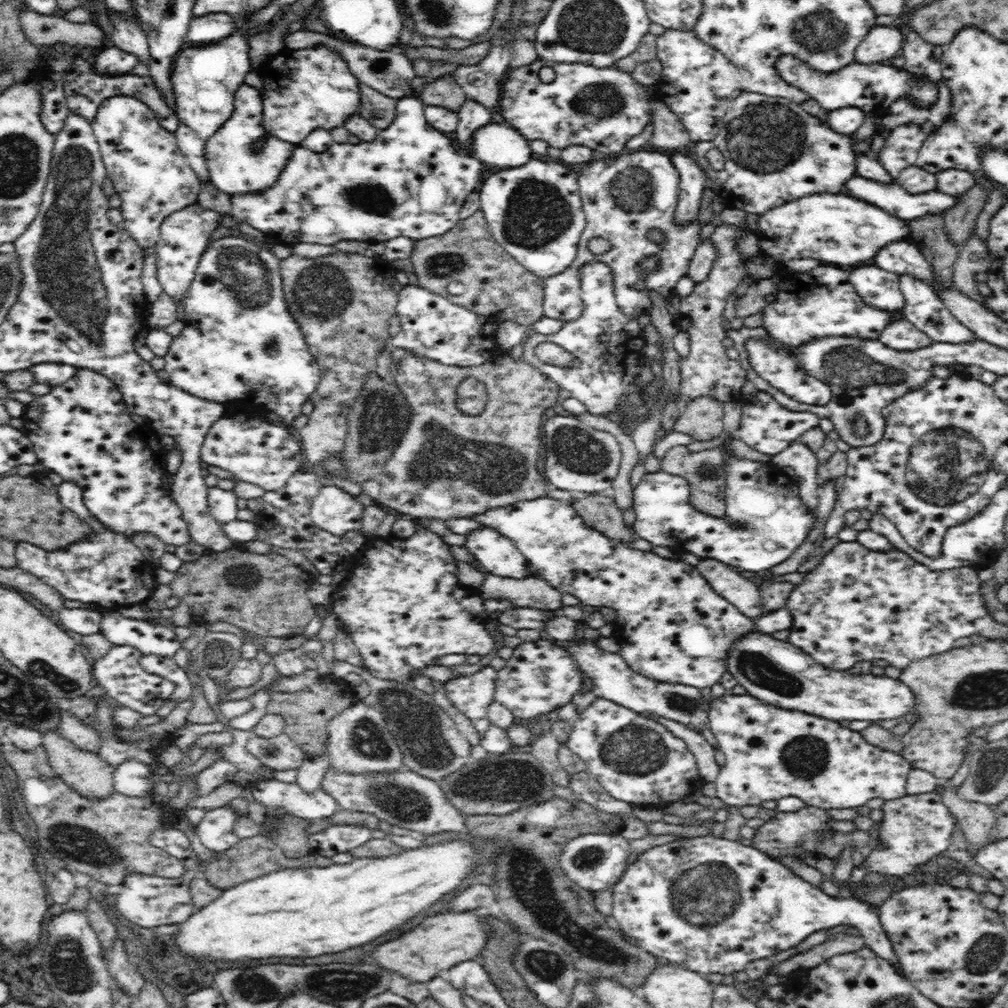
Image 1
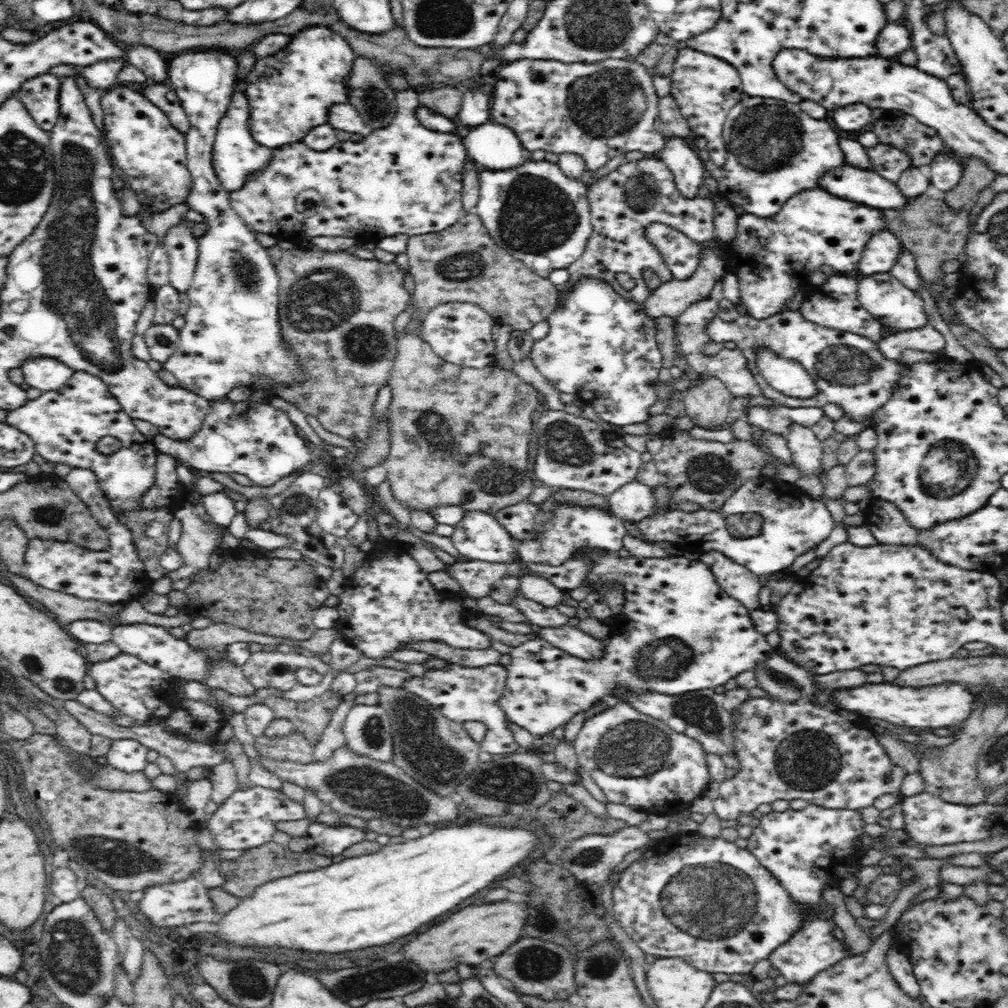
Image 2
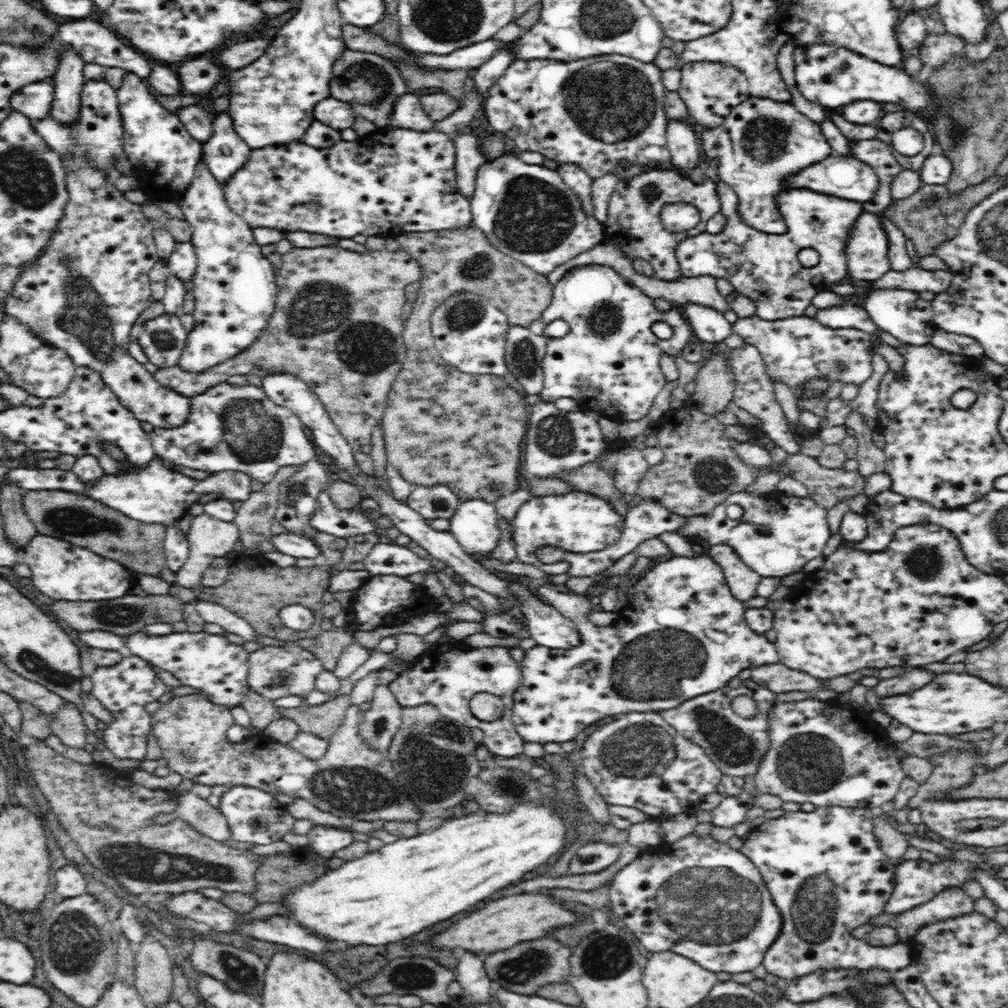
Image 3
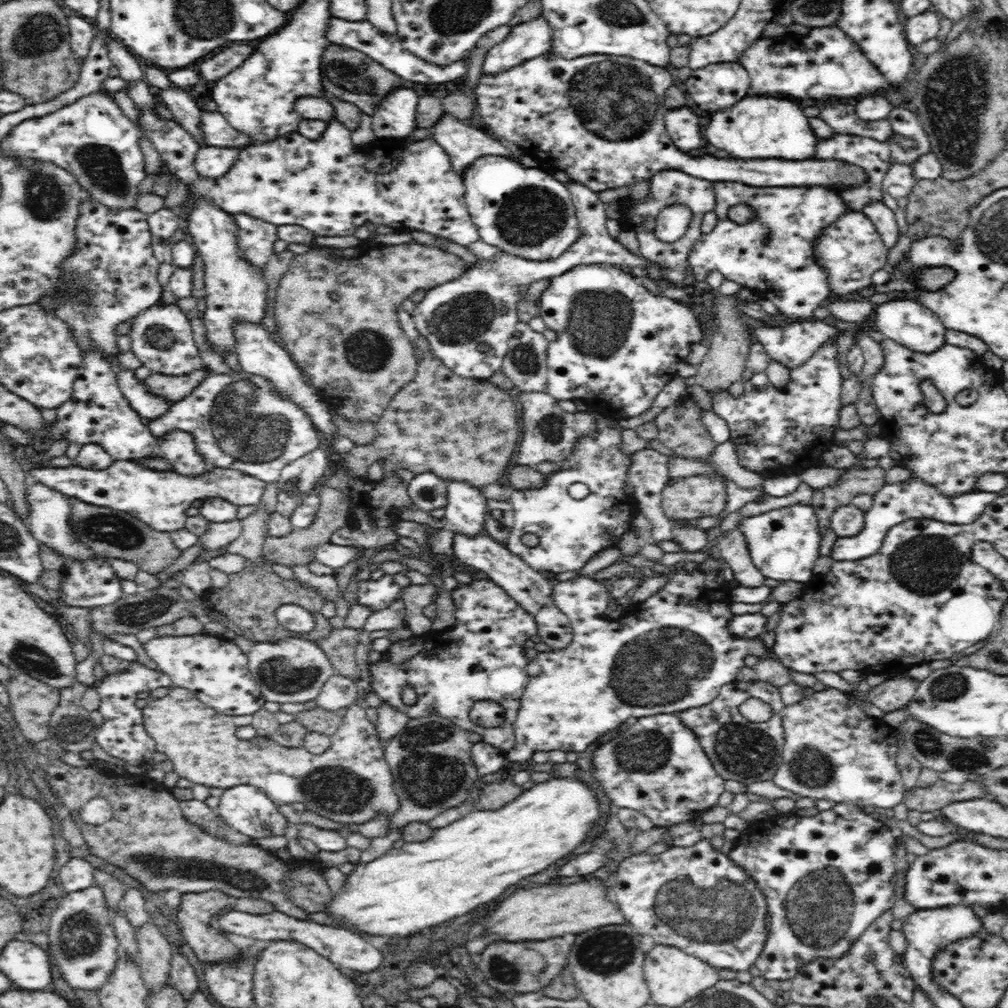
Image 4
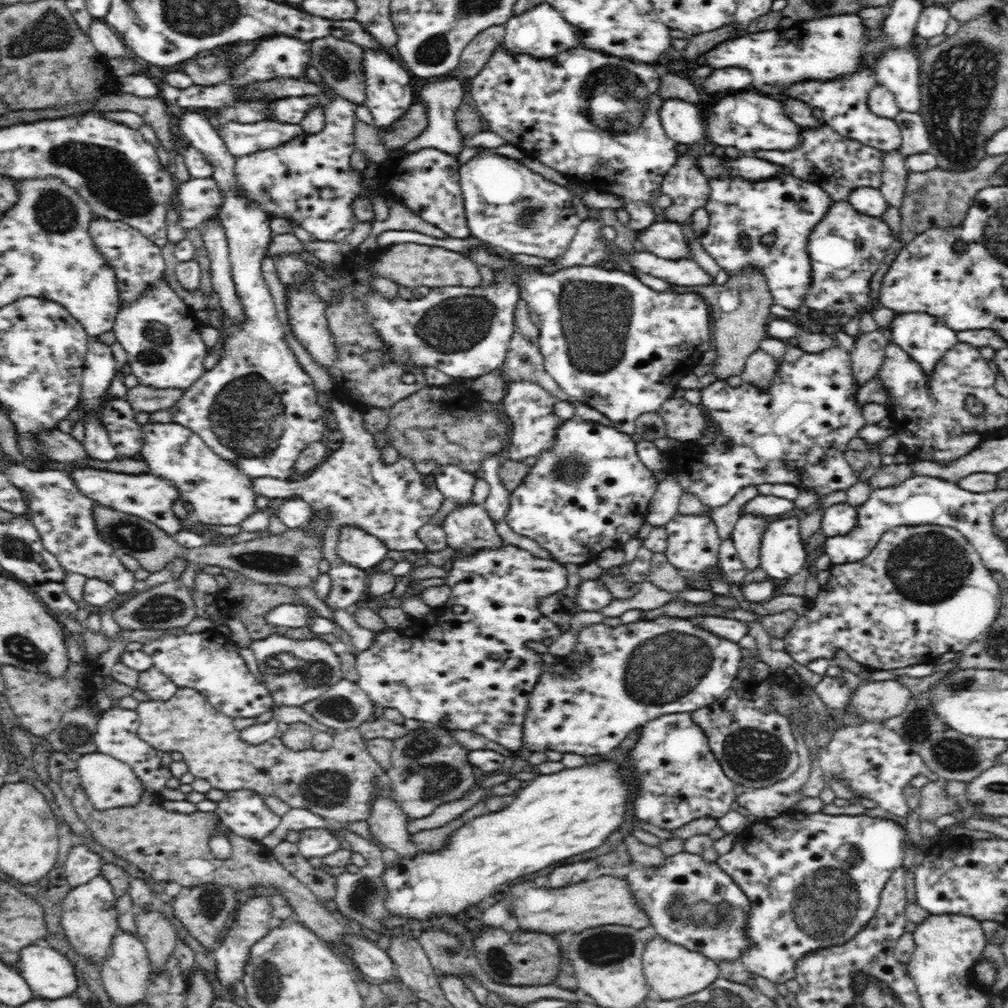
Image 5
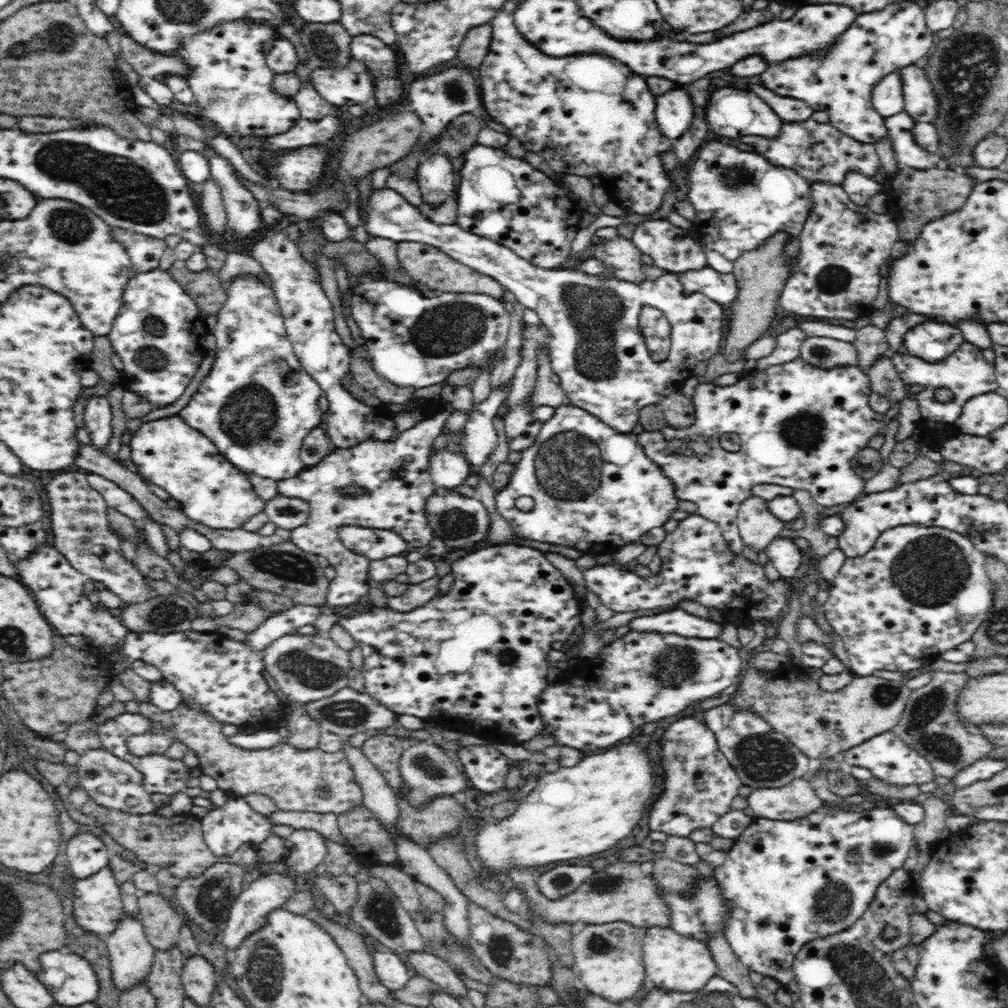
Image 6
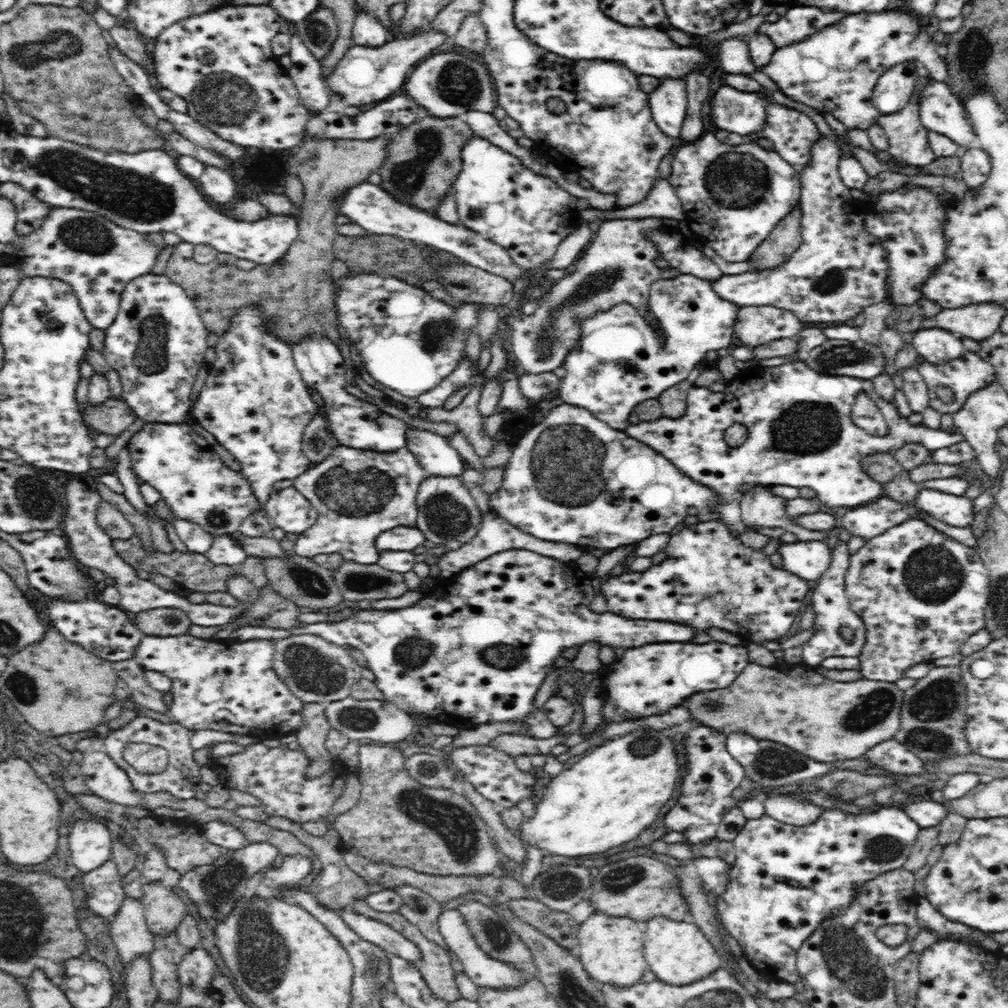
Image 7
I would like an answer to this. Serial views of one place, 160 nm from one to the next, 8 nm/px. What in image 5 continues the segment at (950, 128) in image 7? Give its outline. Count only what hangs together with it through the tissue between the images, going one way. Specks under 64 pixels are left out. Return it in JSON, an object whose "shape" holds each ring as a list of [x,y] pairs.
{"shape":[[[886,49],[875,60],[877,84],[885,86],[895,96],[904,112],[918,113],[921,107],[920,61],[916,52],[908,49]]]}

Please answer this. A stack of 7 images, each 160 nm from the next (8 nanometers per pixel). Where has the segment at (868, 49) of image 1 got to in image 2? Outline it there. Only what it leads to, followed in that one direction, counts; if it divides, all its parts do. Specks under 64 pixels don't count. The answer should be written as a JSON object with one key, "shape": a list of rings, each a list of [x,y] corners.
{"shape":[[[889,22],[879,32],[875,47],[878,57],[894,57],[912,46],[912,33],[906,25]]]}

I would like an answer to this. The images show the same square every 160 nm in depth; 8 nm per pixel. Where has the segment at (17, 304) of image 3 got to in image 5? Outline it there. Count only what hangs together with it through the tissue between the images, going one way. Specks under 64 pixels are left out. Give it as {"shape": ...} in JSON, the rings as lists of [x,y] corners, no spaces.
{"shape":[[[95,216],[91,223],[90,237],[100,255],[115,270],[117,287],[119,288],[119,300],[122,307],[130,305],[133,300],[138,300],[144,290],[154,288],[156,282],[164,277],[164,259],[162,250],[154,245],[146,236],[143,236],[136,228],[122,221],[108,221],[104,216]]]}

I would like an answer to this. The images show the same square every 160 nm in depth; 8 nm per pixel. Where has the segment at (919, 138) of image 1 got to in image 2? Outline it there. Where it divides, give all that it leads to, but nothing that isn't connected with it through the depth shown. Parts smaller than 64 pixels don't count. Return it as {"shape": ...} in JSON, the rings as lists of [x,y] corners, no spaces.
{"shape":[[[881,142],[878,146],[866,150],[866,153],[874,164],[873,170],[892,183],[898,182],[901,174],[912,167],[912,157],[896,145]]]}

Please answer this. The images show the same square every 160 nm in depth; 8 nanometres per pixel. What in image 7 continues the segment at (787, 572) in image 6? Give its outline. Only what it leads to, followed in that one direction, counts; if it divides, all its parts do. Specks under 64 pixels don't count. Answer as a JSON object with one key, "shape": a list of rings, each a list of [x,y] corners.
{"shape":[[[796,541],[795,543],[781,542],[777,551],[783,562],[783,569],[810,582],[817,582],[832,560],[832,551],[825,541]]]}

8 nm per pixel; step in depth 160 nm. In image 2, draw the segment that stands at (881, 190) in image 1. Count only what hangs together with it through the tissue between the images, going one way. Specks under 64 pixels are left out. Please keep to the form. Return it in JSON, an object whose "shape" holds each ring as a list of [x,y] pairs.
{"shape":[[[844,166],[828,172],[820,186],[839,198],[864,204],[871,208],[900,211],[909,204],[909,198],[902,194],[895,183],[888,182],[876,172]]]}

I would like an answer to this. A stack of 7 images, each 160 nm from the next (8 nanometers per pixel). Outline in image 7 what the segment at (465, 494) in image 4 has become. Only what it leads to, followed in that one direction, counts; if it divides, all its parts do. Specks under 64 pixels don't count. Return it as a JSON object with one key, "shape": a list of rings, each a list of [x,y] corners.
{"shape":[[[408,428],[406,446],[430,476],[458,476],[468,465],[447,439],[428,430]]]}

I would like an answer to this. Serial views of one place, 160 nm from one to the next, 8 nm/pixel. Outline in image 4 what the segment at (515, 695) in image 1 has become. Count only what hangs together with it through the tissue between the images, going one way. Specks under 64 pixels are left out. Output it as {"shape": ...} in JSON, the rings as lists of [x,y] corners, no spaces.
{"shape":[[[713,557],[697,565],[697,571],[693,573],[686,573],[683,564],[677,565],[674,572],[665,575],[669,581],[662,589],[644,602],[628,606],[616,620],[600,618],[608,608],[608,597],[611,598],[600,581],[590,576],[578,576],[554,583],[551,597],[561,604],[560,609],[569,618],[573,628],[572,642],[567,648],[539,652],[529,660],[526,671],[530,680],[513,726],[516,742],[514,748],[505,753],[505,758],[525,764],[534,752],[541,750],[582,752],[626,721],[712,704],[726,684],[736,682],[749,654],[760,659],[768,658],[769,650],[763,641],[732,635],[728,629],[728,622],[734,616],[730,602],[704,602],[700,598],[706,596],[702,590],[716,588],[714,582],[706,582],[706,578],[724,579],[723,568],[722,563]]]}

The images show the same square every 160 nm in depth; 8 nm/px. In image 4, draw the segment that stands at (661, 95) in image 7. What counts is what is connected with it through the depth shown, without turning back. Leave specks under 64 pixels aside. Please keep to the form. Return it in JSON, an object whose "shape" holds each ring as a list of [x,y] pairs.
{"shape":[[[689,104],[667,110],[664,122],[669,137],[682,152],[688,153],[689,150],[702,146],[700,120]]]}

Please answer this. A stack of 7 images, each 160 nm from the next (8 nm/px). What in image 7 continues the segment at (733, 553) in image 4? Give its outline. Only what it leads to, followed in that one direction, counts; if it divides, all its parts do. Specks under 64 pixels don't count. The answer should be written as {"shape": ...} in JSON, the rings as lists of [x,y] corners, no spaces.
{"shape":[[[752,485],[751,491],[745,492],[740,498],[741,519],[748,529],[788,528],[790,522],[786,518],[785,499],[776,496],[769,486]]]}

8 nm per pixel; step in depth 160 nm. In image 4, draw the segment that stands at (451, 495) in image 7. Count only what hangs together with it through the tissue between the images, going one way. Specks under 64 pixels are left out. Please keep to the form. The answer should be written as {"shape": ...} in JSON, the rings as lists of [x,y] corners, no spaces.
{"shape":[[[482,530],[478,536],[455,534],[452,551],[460,564],[486,572],[488,578],[503,588],[528,614],[536,621],[537,634],[540,640],[550,649],[564,649],[572,642],[573,628],[569,618],[560,609],[559,603],[552,600],[551,592],[554,583],[546,579],[542,573],[528,566],[519,556],[512,554],[507,546],[492,540]]]}

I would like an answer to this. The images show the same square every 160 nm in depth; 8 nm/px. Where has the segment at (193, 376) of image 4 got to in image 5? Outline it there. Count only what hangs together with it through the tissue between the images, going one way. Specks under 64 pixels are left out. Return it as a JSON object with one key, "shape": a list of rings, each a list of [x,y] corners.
{"shape":[[[139,384],[129,389],[126,401],[132,405],[136,412],[153,412],[174,406],[183,394],[182,389],[160,389],[150,385]]]}

